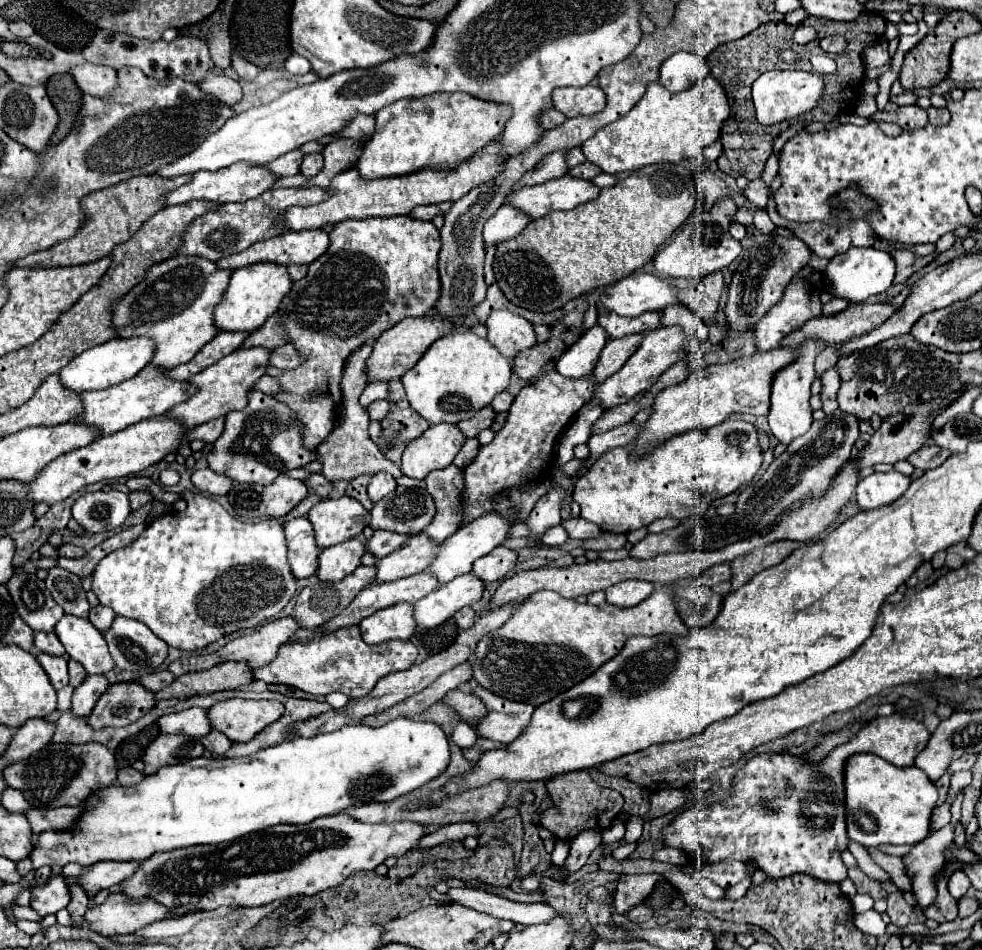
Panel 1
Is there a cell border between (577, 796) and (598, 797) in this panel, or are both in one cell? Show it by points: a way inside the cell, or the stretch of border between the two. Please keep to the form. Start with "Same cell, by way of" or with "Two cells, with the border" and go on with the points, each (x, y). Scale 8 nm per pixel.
Same cell, by way of (587, 792)

